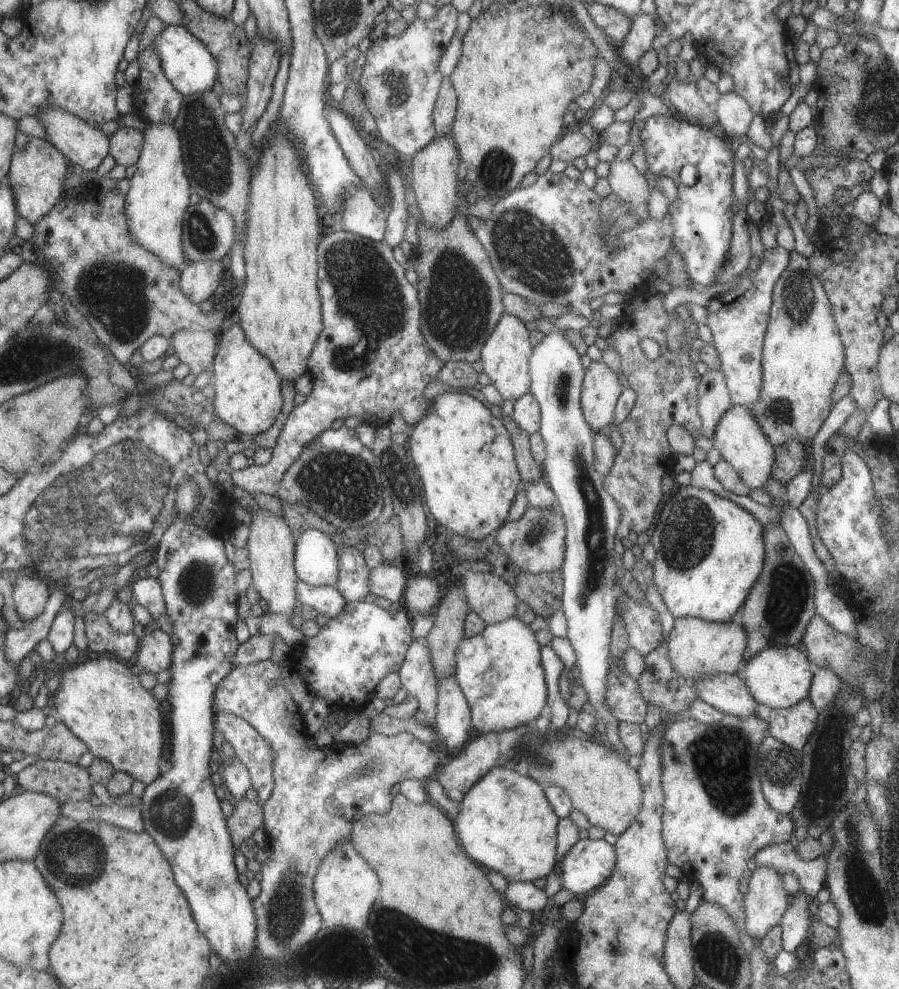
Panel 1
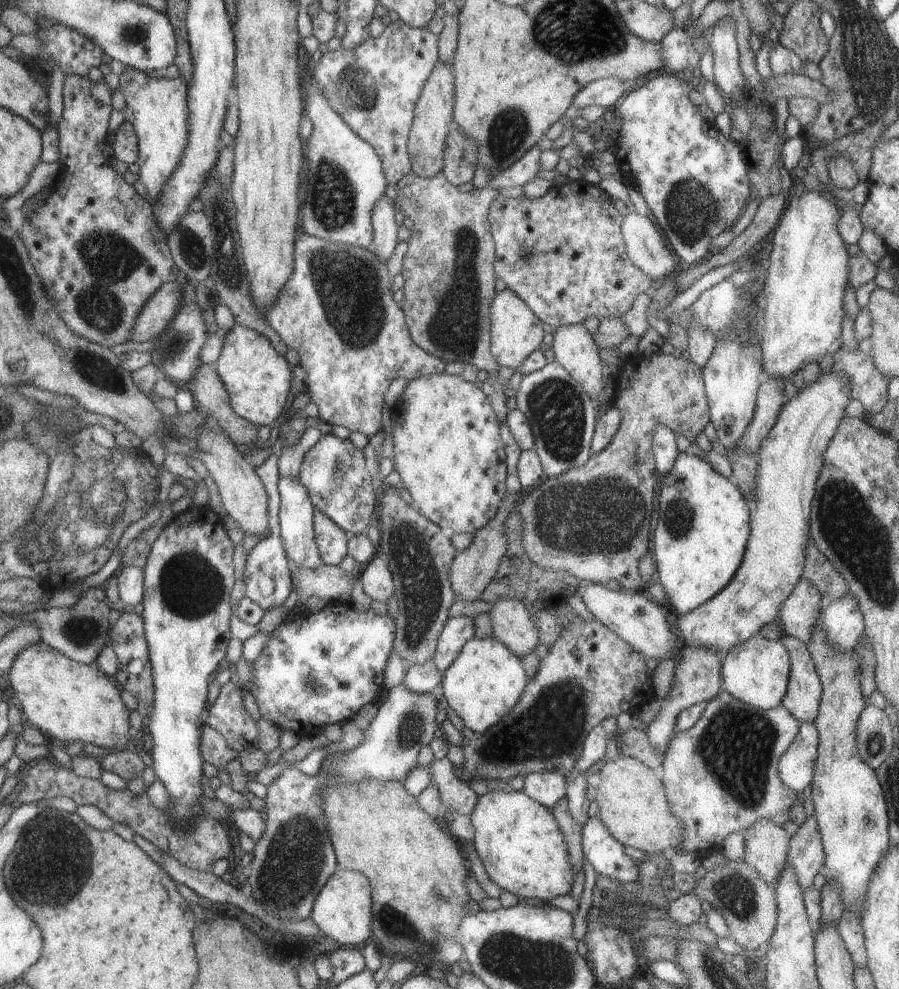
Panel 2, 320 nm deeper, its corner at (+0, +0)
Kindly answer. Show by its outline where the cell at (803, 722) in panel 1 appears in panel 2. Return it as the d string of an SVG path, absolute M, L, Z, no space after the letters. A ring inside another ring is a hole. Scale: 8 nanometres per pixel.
M781 632L778 638L789 653L790 669L781 706L798 722L813 721L821 698L821 685L808 648L796 638Z

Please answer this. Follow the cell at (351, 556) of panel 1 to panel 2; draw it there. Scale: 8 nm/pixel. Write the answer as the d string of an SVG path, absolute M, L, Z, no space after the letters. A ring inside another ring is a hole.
M320 510L312 512L313 538L323 564L336 565L346 555L348 535Z

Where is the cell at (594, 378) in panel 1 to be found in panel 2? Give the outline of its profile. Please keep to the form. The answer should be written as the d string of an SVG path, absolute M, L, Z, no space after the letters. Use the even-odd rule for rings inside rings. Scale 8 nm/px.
M580 324L557 327L551 335L549 347L553 350L555 362L583 387L591 400L597 398L604 384L601 382L603 365L594 338Z

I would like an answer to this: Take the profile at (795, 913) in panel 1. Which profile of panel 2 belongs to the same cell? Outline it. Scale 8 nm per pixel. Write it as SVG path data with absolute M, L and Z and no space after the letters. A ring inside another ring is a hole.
M814 815L806 816L788 839L787 858L787 864L796 872L802 892L811 887L813 876L824 866L822 840Z

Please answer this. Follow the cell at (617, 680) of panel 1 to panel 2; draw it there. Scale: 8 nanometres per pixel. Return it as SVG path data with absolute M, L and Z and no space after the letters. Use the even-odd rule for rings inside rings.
M577 615L562 628L559 638L548 647L549 652L540 660L535 676L526 682L516 703L499 722L491 725L484 733L476 733L465 727L460 730L464 754L463 771L470 778L506 781L511 777L524 777L535 771L559 771L561 776L567 778L575 761L581 756L587 733L599 725L603 718L616 717L618 714L627 713L627 710L633 710L633 700L623 688L637 686L631 682L651 684L653 672L649 672L645 667L644 656L594 618L584 620Z

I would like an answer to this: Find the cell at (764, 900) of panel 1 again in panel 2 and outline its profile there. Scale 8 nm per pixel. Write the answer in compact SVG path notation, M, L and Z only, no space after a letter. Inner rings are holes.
M759 819L743 832L744 856L759 878L773 887L781 869L787 865L788 835L771 820Z

